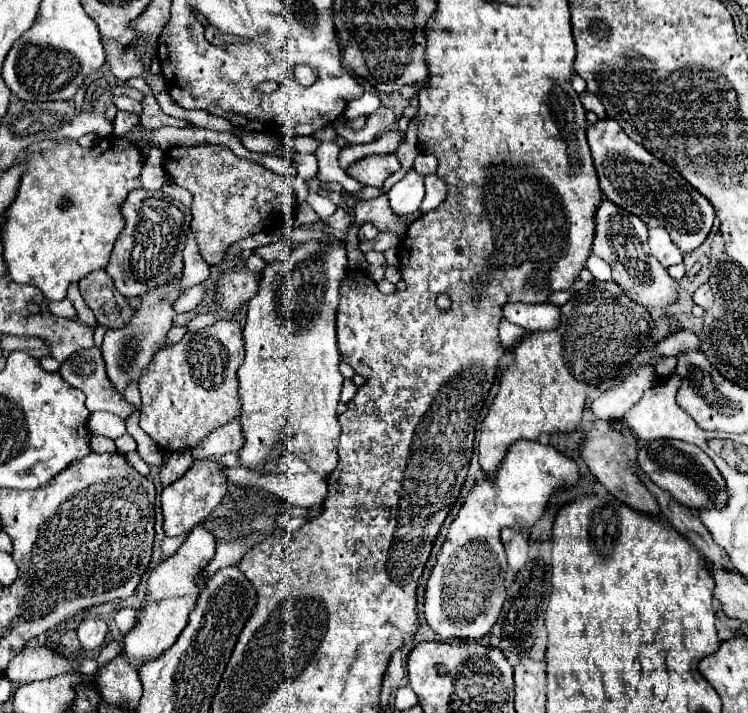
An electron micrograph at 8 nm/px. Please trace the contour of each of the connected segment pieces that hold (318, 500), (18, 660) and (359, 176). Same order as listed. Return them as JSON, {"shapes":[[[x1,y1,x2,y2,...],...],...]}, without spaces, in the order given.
{"shapes":[[[317,473,307,475,263,475,261,489,281,497,283,501,297,505,297,507,311,507,321,505,327,495,327,483]],[[47,647,23,649,17,657,13,657,3,673,11,683,31,683,41,679,51,679,61,673,69,673,71,665,67,659,57,657]],[[393,153,371,155,371,157,365,157,357,163,353,163,347,169,347,175,365,183,365,185,369,185,369,187,381,187,385,183,385,179,399,169,401,169,401,163]]]}

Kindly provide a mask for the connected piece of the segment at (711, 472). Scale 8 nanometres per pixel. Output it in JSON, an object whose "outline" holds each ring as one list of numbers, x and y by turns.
{"outline":[[669,439,651,441,649,445,639,449,637,461,643,473,655,485,669,491,671,497,675,497,675,501,679,501,681,505,687,505,687,509,723,509,727,505,727,485,723,481,723,475,709,459,709,455,703,453,697,445]]}

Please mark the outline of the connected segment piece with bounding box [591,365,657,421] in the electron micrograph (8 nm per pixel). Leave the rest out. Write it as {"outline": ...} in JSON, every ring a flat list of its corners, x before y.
{"outline":[[645,365,633,371,627,379,623,379,621,385,605,391,601,397,597,397,591,403,593,417,603,419,603,421,621,419,625,411,631,409,641,399,643,391,653,387,655,383,657,383,657,375,651,365]]}

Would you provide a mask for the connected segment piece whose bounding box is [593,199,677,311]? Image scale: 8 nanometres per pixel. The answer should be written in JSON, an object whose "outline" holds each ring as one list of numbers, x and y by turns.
{"outline":[[603,199,599,209,595,209,595,237,593,237,593,253,599,255,609,263,613,269,613,281,637,303,645,305,649,311,663,311,665,303,675,301,673,279,669,277,667,269,651,255,647,245,647,225,627,213,625,209,617,207,613,201]]}

